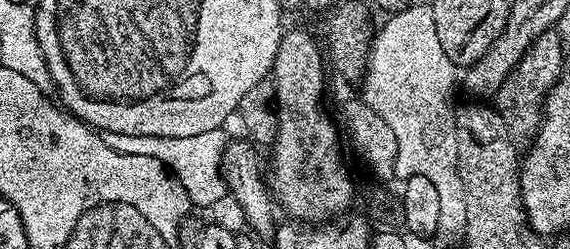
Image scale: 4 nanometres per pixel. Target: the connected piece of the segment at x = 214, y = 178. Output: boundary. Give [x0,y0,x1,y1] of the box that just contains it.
[102,127,229,209]

